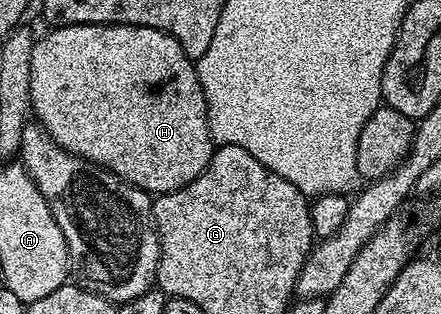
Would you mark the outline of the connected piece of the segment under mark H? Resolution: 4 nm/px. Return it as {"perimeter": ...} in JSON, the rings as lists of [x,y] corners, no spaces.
{"perimeter":[[[66,23],[62,27],[52,27],[49,35],[39,36],[34,45],[34,53],[30,57],[30,101],[35,122],[46,128],[53,143],[62,149],[74,153],[83,159],[89,159],[105,172],[114,174],[122,181],[147,191],[153,196],[165,195],[171,191],[190,185],[208,168],[208,162],[214,150],[214,140],[208,128],[208,106],[200,78],[196,72],[196,64],[188,54],[164,31],[149,27],[135,27],[121,23]]]}

